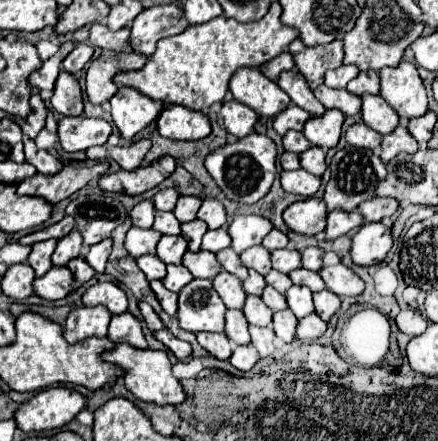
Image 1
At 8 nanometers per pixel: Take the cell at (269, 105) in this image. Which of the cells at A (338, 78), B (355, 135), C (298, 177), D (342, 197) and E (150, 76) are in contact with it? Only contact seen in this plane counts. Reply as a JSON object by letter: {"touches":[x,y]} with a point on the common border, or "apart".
{"A":"apart","B":"apart","C":"apart","D":"apart","E":{"touches":[240,68]}}

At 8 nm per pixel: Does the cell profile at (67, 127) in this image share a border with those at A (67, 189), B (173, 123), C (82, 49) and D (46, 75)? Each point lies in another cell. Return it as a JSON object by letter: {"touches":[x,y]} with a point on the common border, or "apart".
{"A":"apart","B":"apart","C":"apart","D":"apart"}

